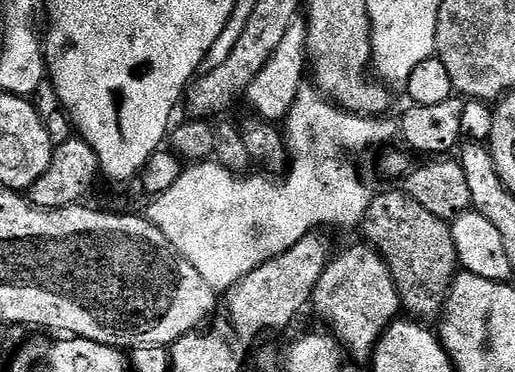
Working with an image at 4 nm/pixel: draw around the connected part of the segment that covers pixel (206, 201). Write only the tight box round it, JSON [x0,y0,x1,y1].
[146,92,397,292]

